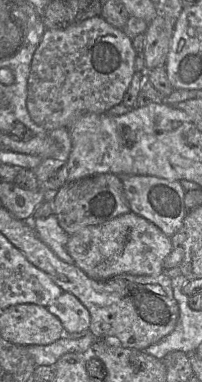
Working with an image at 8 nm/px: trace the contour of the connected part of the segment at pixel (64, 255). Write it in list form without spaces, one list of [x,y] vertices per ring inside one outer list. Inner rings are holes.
[[[50,215],[46,218],[31,218],[30,225],[39,238],[64,262],[75,264],[74,259],[66,250],[68,235],[59,225],[57,217]]]

